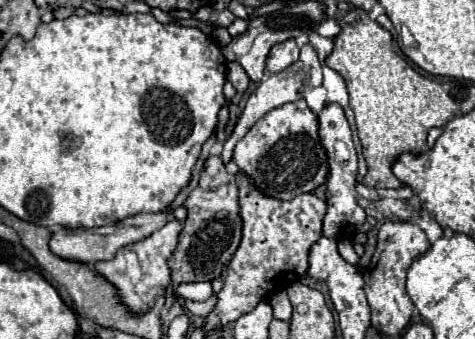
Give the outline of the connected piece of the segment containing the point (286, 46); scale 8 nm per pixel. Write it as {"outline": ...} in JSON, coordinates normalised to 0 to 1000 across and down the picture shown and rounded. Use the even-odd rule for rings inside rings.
{"outline":[[[602,115],[598,127],[581,127],[560,174],[560,204],[573,215],[598,209],[602,198],[611,198],[632,162],[632,145],[623,133],[619,115]]]}

